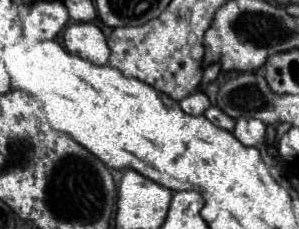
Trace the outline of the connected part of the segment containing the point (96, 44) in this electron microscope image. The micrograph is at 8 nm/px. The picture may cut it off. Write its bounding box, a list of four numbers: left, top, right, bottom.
[63,22,109,66]

